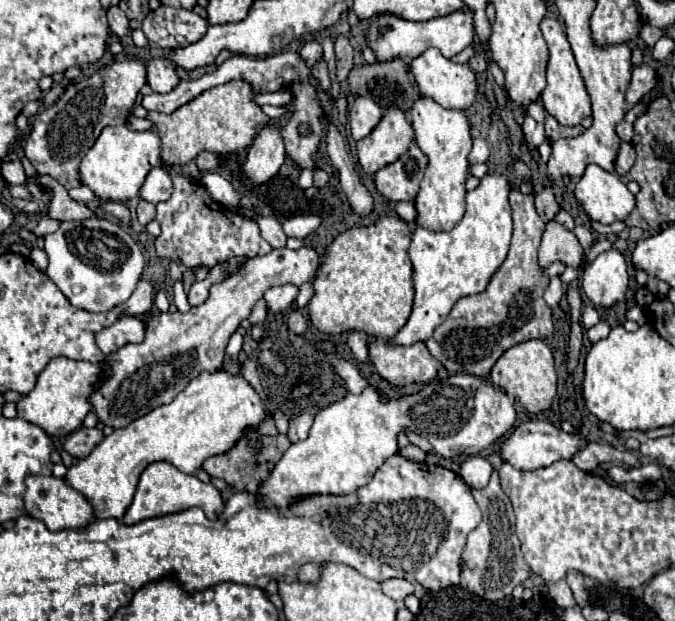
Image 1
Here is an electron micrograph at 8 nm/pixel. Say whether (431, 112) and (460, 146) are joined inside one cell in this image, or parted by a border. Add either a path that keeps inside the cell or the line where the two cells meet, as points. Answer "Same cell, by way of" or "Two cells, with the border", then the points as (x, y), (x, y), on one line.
Same cell, by way of (443, 131)

